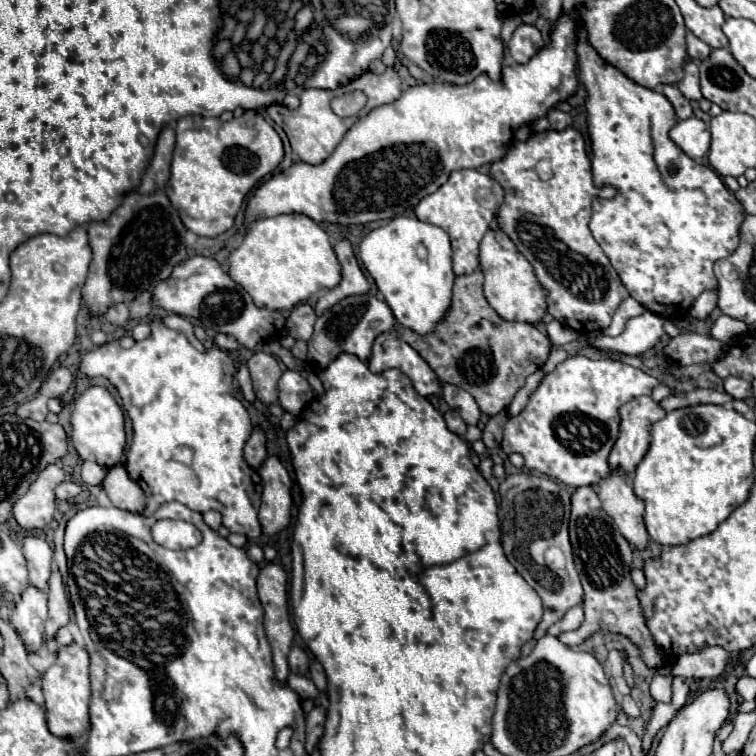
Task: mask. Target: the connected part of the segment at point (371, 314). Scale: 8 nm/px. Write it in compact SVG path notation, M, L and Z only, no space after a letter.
M374 294L344 298L342 302L338 302L334 308L326 310L316 320L314 336L308 340L310 360L314 362L314 356L316 356L316 364L320 368L324 368L336 356L340 356L340 354L346 352L346 354L358 356L362 362L368 362L374 338L378 334L382 334L382 332L392 332L394 324L396 324L396 318L394 318L394 314L390 312L388 304L382 298L378 298Z

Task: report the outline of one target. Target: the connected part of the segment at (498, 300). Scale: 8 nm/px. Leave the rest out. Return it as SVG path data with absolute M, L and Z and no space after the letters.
M500 229L494 234L486 234L480 244L480 266L484 272L484 296L488 304L508 322L528 322L540 324L546 314L546 294L534 276L532 264L516 250L514 242Z

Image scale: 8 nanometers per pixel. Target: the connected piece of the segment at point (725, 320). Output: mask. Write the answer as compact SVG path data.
M720 316L712 324L712 328L710 328L710 336L716 338L716 340L720 340L720 342L724 342L724 344L728 344L728 342L744 336L746 332L748 332L748 326L744 322L740 322L740 320L730 318L730 316Z

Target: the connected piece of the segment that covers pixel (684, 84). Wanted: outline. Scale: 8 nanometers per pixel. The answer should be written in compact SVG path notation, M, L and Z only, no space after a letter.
M688 62L684 66L684 78L676 86L688 100L700 100L702 98L700 82L698 82L698 66L694 62Z

